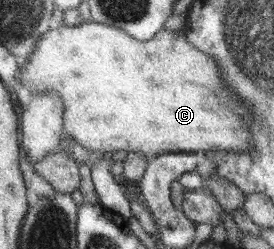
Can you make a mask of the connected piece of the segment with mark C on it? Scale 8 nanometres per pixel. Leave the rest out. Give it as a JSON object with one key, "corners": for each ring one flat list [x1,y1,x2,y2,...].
{"corners":[[84,22,79,26,63,25,58,30,50,30,41,34,33,52,22,64,20,72,22,86,29,90,31,97,47,93,47,91,57,93,61,97,63,105,65,105,63,113,65,113,65,133,67,137,87,150,101,152,102,155,115,152,115,150,143,152,143,155,153,158,166,153,195,153,199,150,203,150,205,153,207,151,245,152,250,151,253,145,253,120,255,118,249,116,249,112,245,110,245,106,237,98,227,96,229,90,223,88,223,82,226,82,226,80,221,80,222,68,218,68,218,61,214,60,214,56,210,56,209,52,203,52,195,47,184,33,167,31,163,28,153,39,141,41,135,40,130,33,125,32,123,29,110,25,88,22]]}

